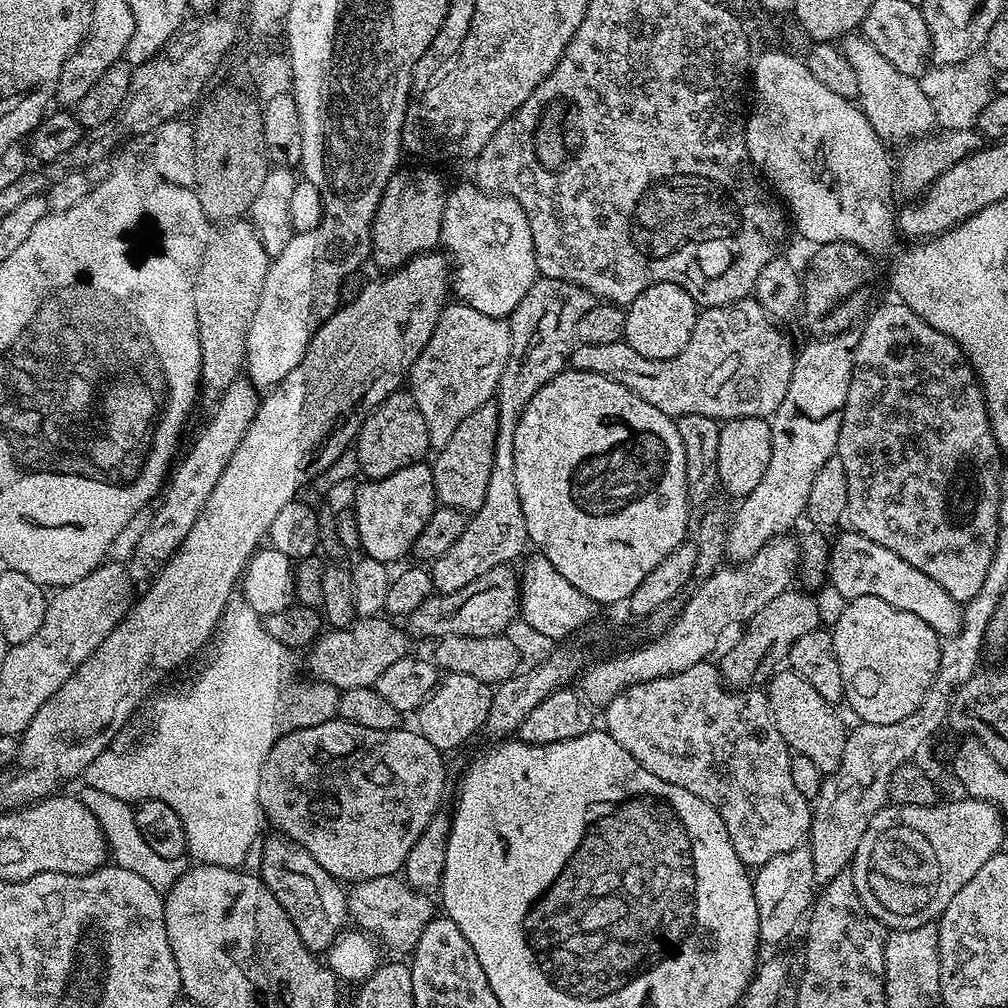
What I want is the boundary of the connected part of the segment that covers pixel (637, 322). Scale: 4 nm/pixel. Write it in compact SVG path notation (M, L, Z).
M662 282L642 290L626 308L626 330L624 339L638 354L655 360L675 358L686 350L690 334L694 334L694 322L698 315L698 305L690 298L682 286Z

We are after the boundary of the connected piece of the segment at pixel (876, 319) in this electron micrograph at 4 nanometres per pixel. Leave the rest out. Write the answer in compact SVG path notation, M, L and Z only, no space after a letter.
M899 302L884 304L872 317L870 316L863 321L860 328L860 341L852 371L850 394L846 398L842 430L838 434L838 446L836 447L836 455L842 458L842 466L846 469L847 523L852 523L849 524L851 531L861 532L866 538L878 542L878 546L886 546L886 550L894 550L898 558L906 558L910 566L918 566L918 570L934 578L934 582L938 582L938 586L942 586L942 590L946 590L950 598L961 602L970 601L974 598L974 594L978 594L978 590L982 590L986 570L990 570L990 562L996 553L996 539L1000 529L998 510L1002 499L1002 493L1000 493L1002 457L992 433L992 423L984 401L984 390L980 387L980 380L972 369L972 363L968 361L968 357L964 355L958 342L942 334L942 330L934 330L930 322L918 318L918 314L914 314L914 310L910 310L905 304Z

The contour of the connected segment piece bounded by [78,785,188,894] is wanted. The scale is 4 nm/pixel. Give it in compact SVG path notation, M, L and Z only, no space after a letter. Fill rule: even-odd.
M85 785L82 790L78 794L78 799L94 814L96 819L98 819L99 825L102 826L113 863L119 868L131 870L134 874L141 875L146 882L149 882L150 886L161 894L167 893L174 882L187 871L187 861L183 857L178 859L159 857L147 845L146 840L139 833L138 824L134 820L135 809L133 805L123 802L120 798L111 797L110 794L103 793L102 790L95 790L95 788L88 785Z

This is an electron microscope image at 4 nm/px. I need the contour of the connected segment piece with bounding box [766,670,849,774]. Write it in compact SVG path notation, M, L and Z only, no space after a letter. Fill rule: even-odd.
M780 670L767 681L768 701L772 703L774 726L778 726L778 734L787 742L789 749L797 756L810 758L814 766L825 774L838 770L842 766L842 753L846 751L846 738L849 729L844 728L837 709L806 678L802 678L791 670Z

